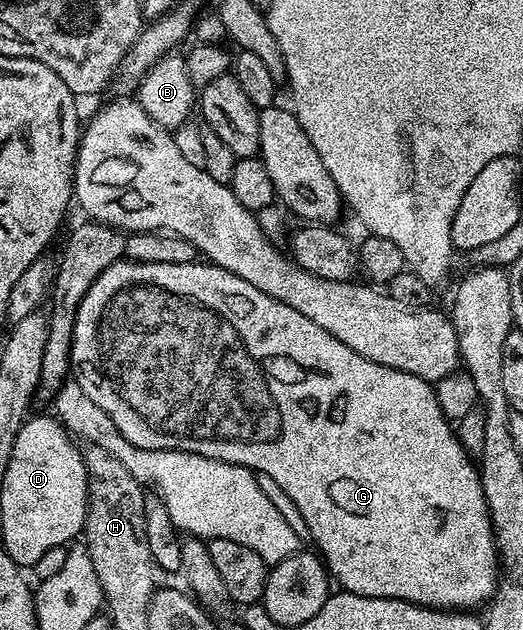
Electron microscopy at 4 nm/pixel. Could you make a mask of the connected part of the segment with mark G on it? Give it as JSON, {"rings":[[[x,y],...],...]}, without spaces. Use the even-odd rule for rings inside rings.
{"rings":[[[127,257],[120,259],[97,277],[78,305],[72,334],[71,374],[74,382],[82,385],[82,393],[90,396],[98,409],[106,409],[115,434],[136,447],[132,449],[137,452],[189,451],[266,473],[278,481],[279,488],[298,505],[310,539],[316,542],[315,550],[322,556],[331,578],[335,582],[337,579],[343,590],[366,597],[401,599],[431,607],[433,611],[467,612],[492,599],[498,578],[498,558],[483,483],[477,464],[457,439],[453,424],[438,405],[435,386],[422,377],[414,377],[414,373],[402,373],[402,369],[390,369],[354,353],[338,337],[330,337],[326,329],[302,317],[298,309],[290,309],[290,305],[262,293],[262,289],[254,289],[250,281],[242,281],[242,277],[207,261],[160,265],[134,263]]]}

